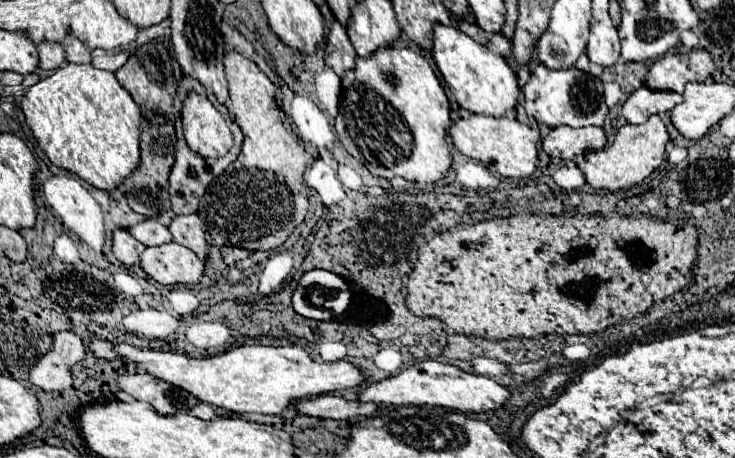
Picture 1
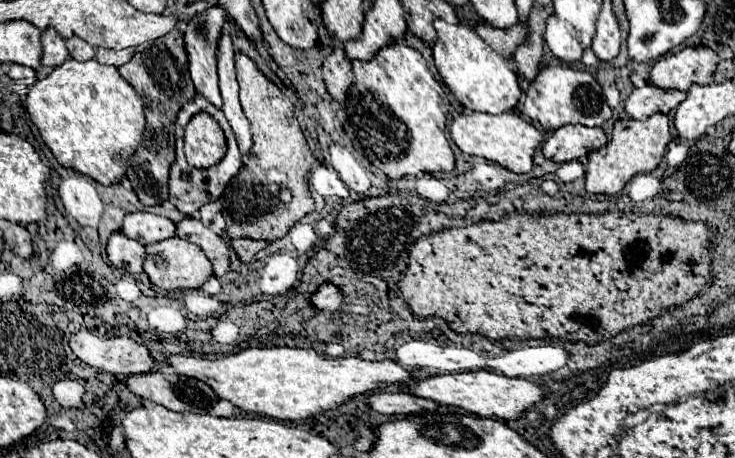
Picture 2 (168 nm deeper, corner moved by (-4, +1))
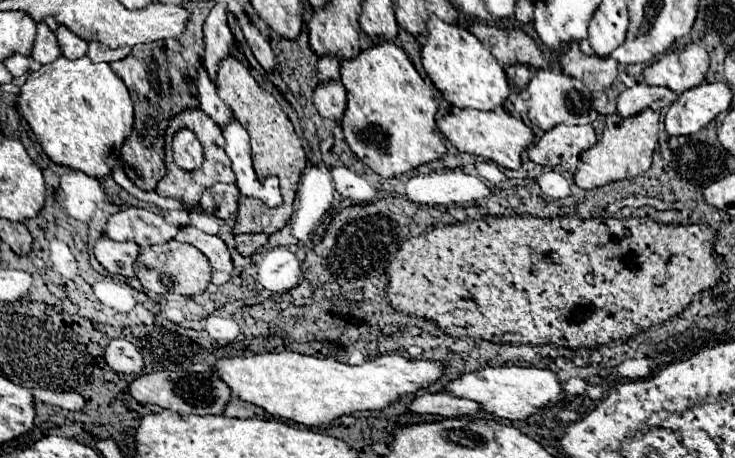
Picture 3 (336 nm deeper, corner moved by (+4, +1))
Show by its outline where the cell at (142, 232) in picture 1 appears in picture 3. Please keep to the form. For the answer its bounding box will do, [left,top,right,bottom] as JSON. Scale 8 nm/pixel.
[106,206,178,246]

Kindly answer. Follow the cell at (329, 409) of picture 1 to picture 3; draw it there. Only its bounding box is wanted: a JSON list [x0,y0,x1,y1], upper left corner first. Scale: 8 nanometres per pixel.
[408,392,480,418]

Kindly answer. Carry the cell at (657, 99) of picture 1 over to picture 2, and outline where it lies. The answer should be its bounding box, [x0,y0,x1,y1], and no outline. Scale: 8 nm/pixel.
[624,84,686,120]

